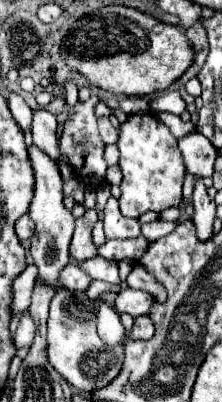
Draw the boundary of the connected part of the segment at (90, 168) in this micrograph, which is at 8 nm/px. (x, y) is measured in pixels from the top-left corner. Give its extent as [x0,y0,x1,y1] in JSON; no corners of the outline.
[59,95,109,188]

